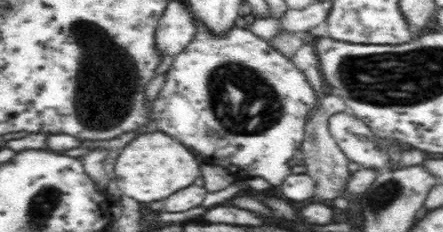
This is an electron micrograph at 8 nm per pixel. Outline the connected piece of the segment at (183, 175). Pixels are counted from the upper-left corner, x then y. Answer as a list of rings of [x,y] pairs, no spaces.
[[[151,129],[131,140],[124,148],[118,151],[118,159],[115,162],[114,174],[117,185],[126,196],[138,200],[138,202],[156,202],[164,200],[170,194],[192,186],[194,180],[200,176],[200,164],[190,154],[188,148],[178,144],[172,135],[163,131]]]

